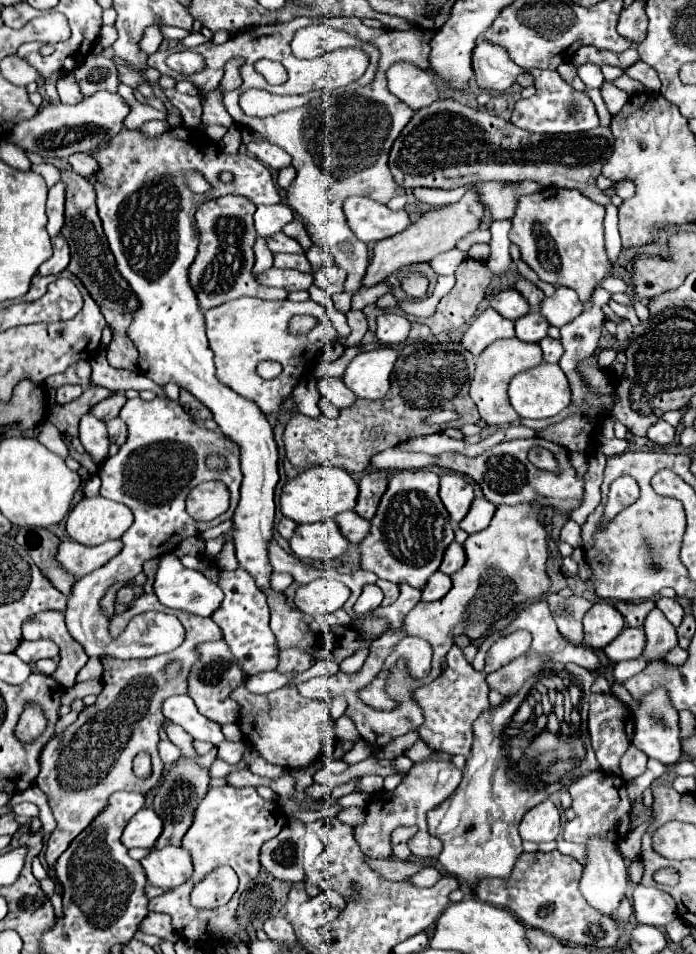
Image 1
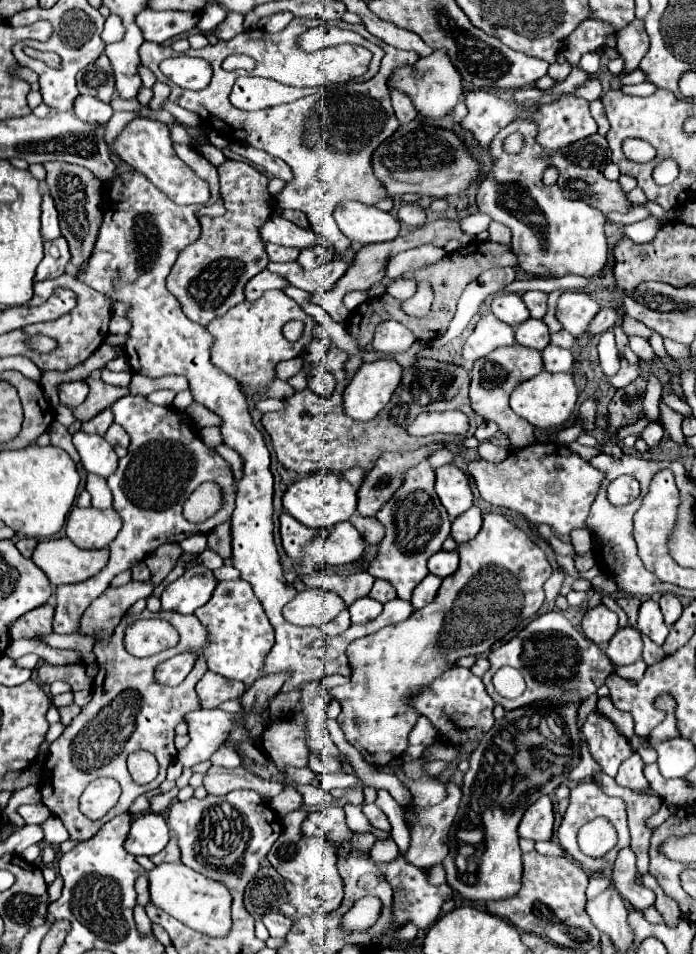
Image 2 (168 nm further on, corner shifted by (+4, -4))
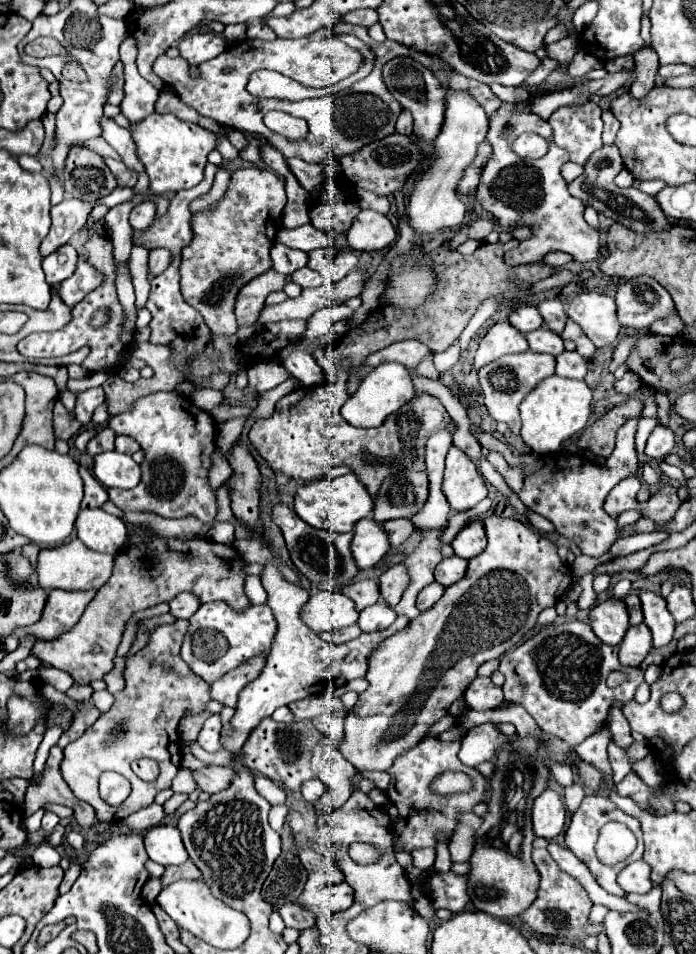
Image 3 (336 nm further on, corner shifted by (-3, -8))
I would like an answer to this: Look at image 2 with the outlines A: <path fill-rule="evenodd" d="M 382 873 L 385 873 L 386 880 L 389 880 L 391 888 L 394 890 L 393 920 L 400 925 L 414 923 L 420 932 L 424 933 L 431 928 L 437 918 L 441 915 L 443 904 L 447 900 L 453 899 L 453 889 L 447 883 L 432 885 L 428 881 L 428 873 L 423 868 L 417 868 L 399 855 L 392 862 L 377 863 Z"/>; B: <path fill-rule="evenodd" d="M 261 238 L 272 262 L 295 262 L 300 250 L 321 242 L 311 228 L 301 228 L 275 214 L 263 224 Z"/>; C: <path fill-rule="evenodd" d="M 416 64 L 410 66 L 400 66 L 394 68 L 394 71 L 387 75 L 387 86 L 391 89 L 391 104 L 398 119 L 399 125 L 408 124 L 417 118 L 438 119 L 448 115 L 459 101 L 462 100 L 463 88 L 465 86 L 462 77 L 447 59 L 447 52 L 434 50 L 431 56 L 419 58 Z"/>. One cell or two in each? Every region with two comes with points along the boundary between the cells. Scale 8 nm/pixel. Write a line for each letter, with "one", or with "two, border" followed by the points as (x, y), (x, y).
A: one
B: two, border (265, 243), (273, 242), (296, 247), (299, 250)
C: two, border (392, 90), (401, 91), (410, 100), (419, 117)

